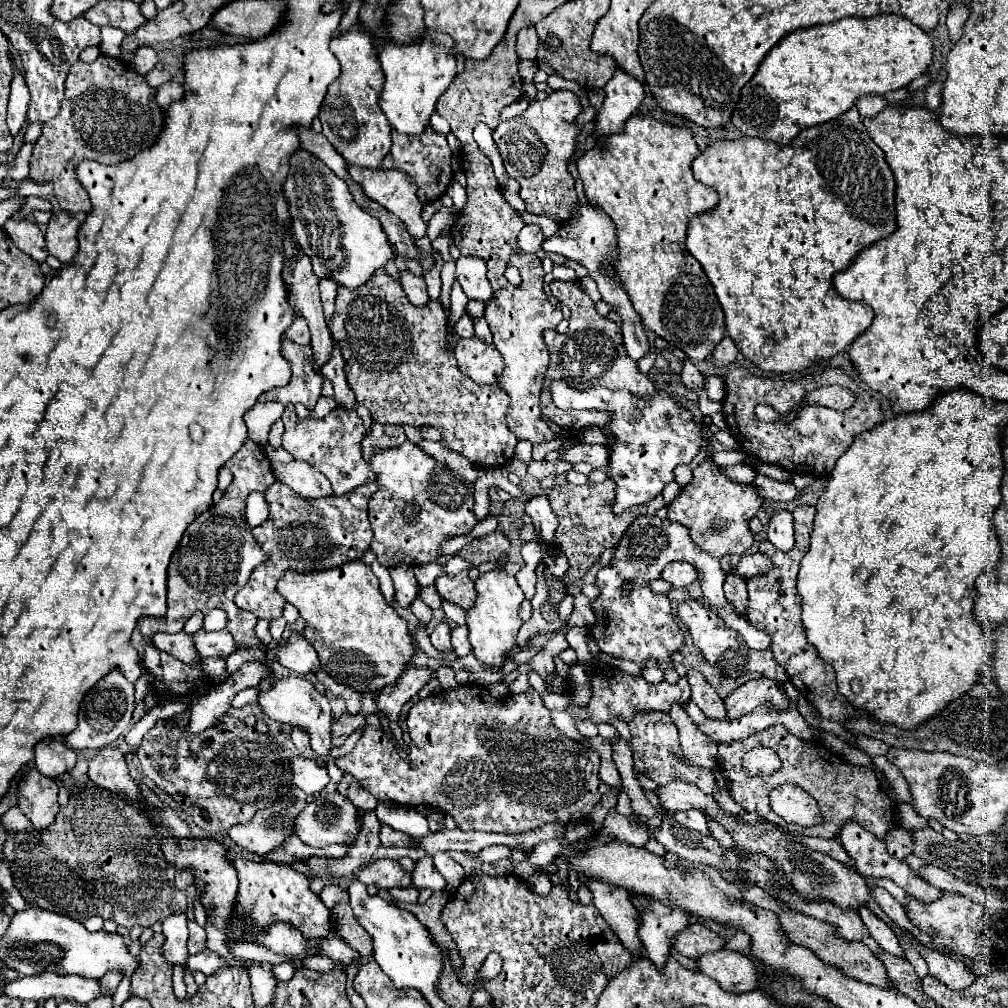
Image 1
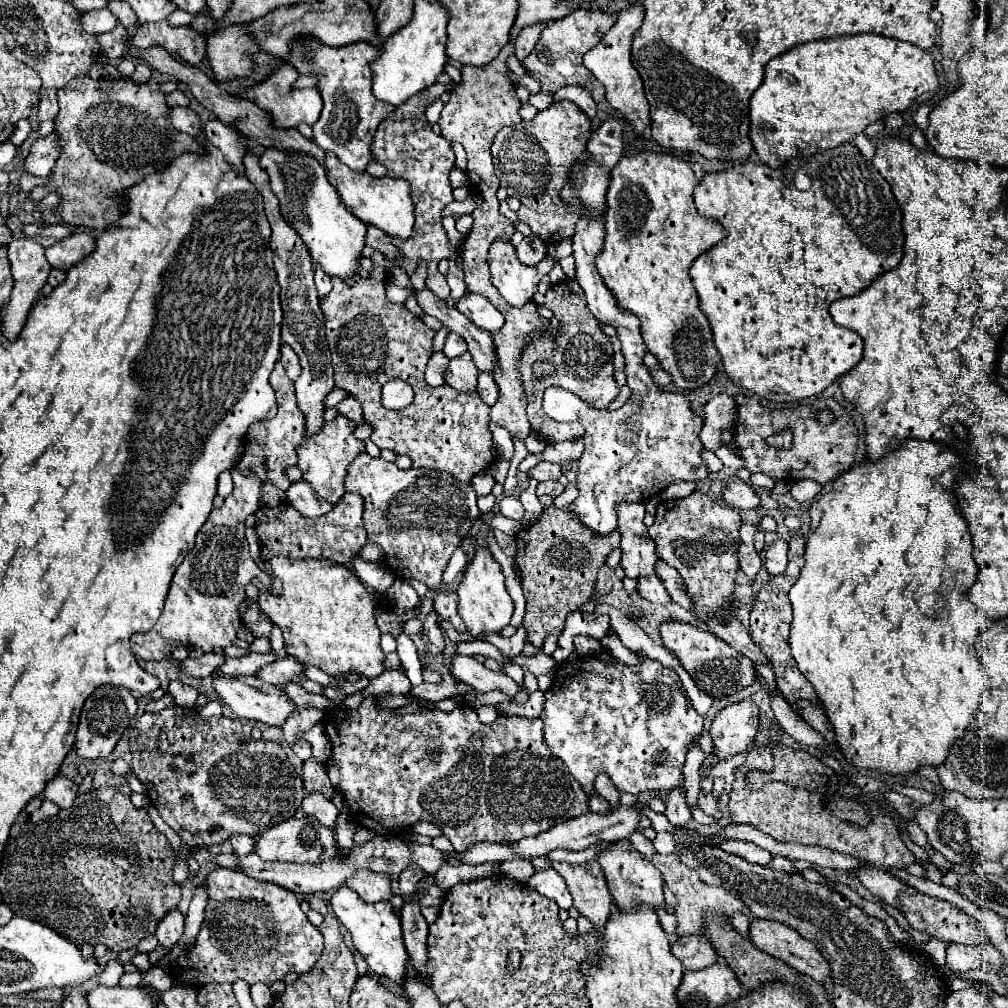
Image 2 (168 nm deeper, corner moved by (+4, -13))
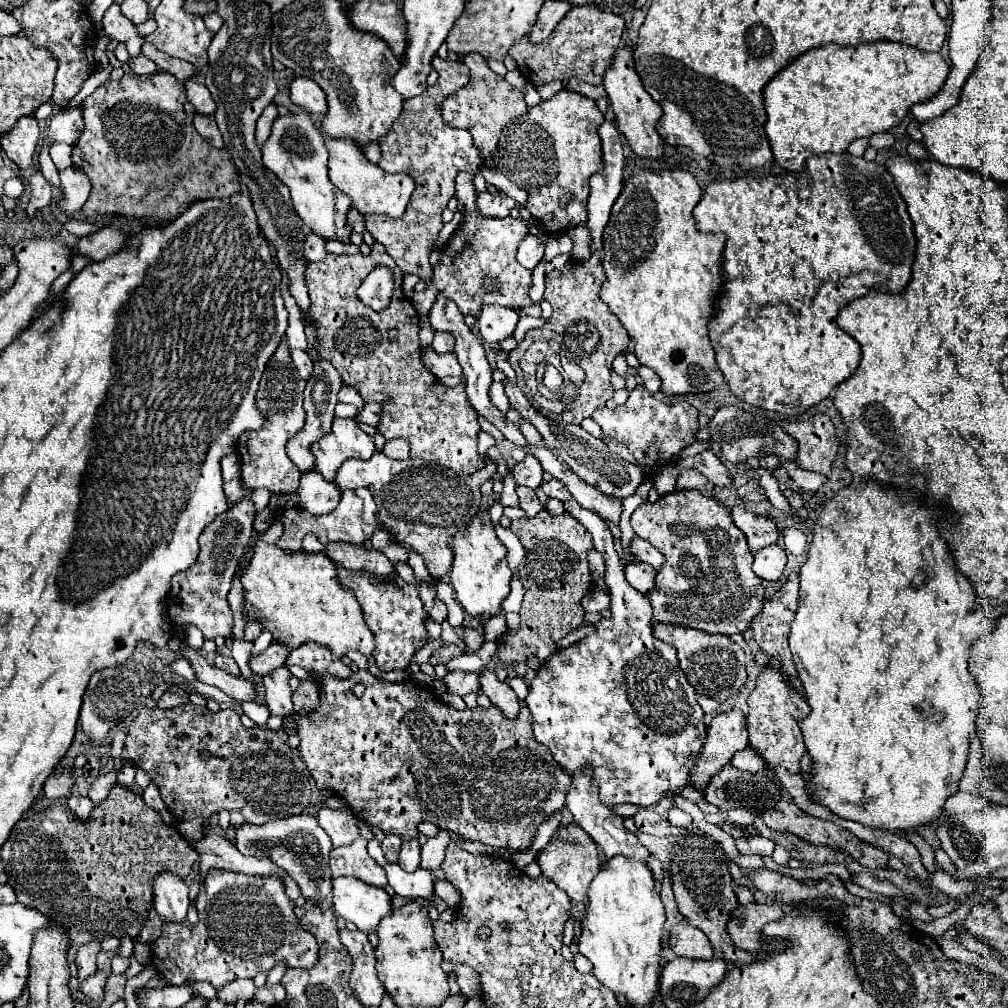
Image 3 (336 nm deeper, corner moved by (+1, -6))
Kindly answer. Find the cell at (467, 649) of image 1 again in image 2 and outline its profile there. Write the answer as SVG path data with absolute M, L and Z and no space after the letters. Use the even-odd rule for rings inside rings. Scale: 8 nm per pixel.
M454 653L452 655L452 673L458 679L462 679L464 683L468 683L474 689L478 689L478 691L494 691L494 689L500 689L508 697L514 697L518 693L518 689L520 689L520 685L514 679L510 679L504 673L494 673L494 671L486 669L484 663L480 663L472 655Z

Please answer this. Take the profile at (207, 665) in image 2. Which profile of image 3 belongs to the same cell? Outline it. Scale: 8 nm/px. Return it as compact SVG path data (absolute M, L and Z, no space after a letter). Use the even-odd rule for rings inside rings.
M217 654L217 656L215 656L215 666L217 666L217 668L221 668L221 670L225 670L225 672L229 672L229 674L239 676L239 666L237 666L237 664L235 664L235 660L233 660L233 658L229 658L229 656Z

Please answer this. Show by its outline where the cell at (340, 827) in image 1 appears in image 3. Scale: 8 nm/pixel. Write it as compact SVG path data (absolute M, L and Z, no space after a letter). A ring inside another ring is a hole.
M301 814L285 820L273 820L265 826L241 824L235 836L235 846L245 856L257 858L271 858L279 868L283 868L301 888L303 898L313 898L319 902L331 890L331 870L329 870L329 852L331 852L331 838L325 830L317 824L315 816Z

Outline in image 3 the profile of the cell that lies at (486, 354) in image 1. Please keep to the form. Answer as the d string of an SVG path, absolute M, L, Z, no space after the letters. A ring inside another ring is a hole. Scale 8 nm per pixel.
M429 348L423 350L423 364L429 368L429 372L435 378L445 378L445 376L461 376L463 370L457 362L457 356L453 352L449 354L437 354Z

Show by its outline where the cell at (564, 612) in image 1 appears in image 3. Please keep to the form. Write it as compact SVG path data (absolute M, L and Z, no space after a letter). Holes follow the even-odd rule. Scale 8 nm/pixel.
M629 562L625 566L625 578L627 582L639 590L641 594L645 594L647 590L653 590L655 588L655 570L653 566L649 564L643 564L643 562Z

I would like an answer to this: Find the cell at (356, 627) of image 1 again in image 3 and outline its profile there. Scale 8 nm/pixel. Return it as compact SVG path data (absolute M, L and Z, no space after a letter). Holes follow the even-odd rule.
M259 540L253 544L253 556L251 556L249 564L239 570L239 576L241 576L243 600L245 600L243 618L255 620L255 622L259 620L263 624L263 628L267 628L273 634L273 640L279 644L285 644L289 650L299 648L305 642L317 642L317 644L329 646L331 652L339 658L345 656L347 650L357 650L365 656L369 656L373 652L373 646L375 646L373 634L363 620L361 606L355 600L353 592L347 592L339 586L335 564L323 552L289 554L275 544L267 544L267 542Z

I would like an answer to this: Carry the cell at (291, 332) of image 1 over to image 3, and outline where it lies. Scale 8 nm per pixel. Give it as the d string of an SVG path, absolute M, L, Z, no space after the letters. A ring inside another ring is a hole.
M291 350L291 358L293 358L293 366L301 374L301 378L309 380L309 376L313 376L313 362L311 362L311 358L303 350Z

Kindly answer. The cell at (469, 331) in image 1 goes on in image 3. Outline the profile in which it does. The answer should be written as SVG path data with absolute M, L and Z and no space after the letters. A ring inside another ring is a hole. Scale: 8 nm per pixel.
M437 332L433 342L431 342L431 348L439 354L445 354L445 352L453 352L453 336L449 332Z

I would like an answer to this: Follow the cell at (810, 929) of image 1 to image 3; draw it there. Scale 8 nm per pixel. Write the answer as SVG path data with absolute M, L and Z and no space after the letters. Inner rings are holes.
M751 902L745 906L739 904L729 914L727 930L737 948L747 952L757 952L757 950L765 952L767 942L763 942L761 928L763 924L779 920L781 916L783 916L783 910L779 906L767 906L759 902Z

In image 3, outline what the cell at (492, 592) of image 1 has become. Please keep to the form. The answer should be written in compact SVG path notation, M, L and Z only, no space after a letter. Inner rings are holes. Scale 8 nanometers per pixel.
M479 512L477 518L459 530L449 542L449 550L453 550L453 566L449 572L449 582L455 588L457 602L469 614L497 614L501 610L501 602L509 594L511 570L507 566L507 548L495 536L489 512Z

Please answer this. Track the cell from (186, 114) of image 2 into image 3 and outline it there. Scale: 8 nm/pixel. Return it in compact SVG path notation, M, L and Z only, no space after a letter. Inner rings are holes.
M197 114L195 116L195 128L197 128L197 132L213 146L213 148L225 148L225 144L223 144L223 138L221 138L221 132L217 130L217 124L215 124L215 120L213 120L213 116L201 116L201 114Z

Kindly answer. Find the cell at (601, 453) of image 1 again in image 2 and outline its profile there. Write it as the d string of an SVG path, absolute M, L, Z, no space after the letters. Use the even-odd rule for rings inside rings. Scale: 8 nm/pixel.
M538 463L534 469L528 473L536 481L546 481L546 479L560 479L562 477L562 465L560 463Z

